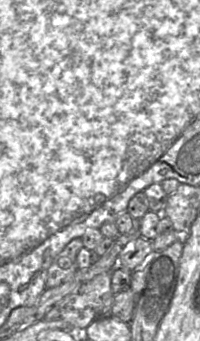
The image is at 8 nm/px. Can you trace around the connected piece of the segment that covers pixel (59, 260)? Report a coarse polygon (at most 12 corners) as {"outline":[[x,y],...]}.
{"outline":[[81,238],[70,241],[48,269],[46,288],[70,280],[78,270]]}

